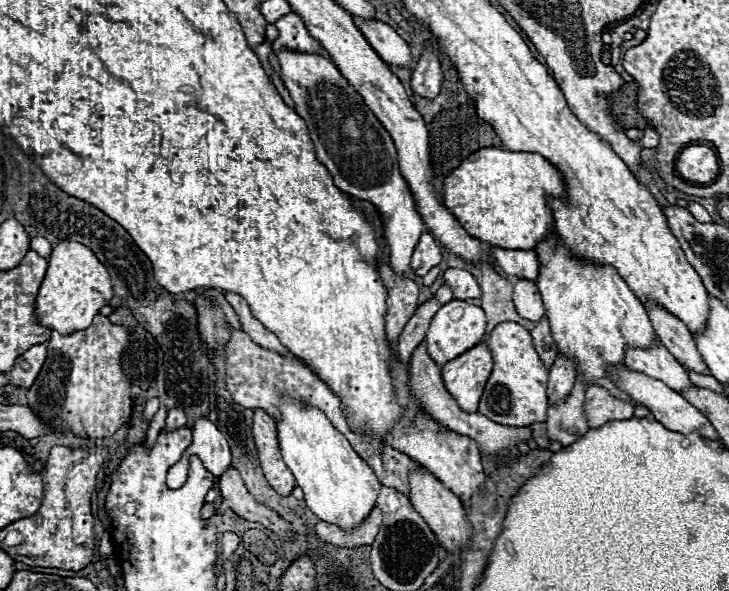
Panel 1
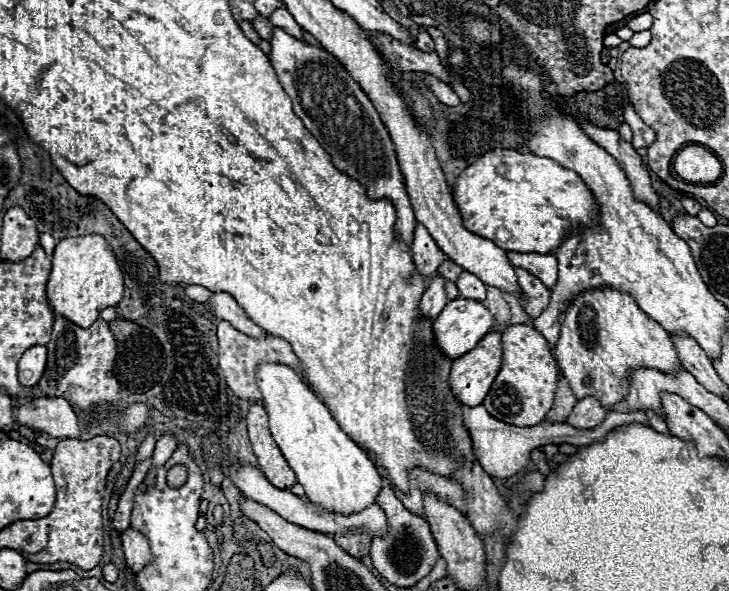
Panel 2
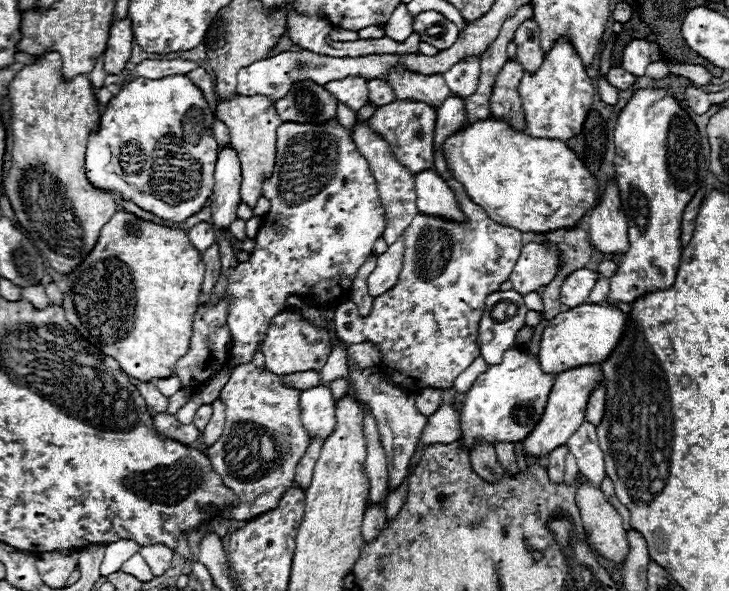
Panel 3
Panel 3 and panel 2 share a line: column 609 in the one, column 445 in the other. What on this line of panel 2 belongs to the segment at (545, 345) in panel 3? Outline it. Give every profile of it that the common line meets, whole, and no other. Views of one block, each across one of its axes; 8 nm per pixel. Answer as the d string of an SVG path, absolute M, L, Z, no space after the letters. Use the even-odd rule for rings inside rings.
M450 300L432 324L436 346L456 360L470 352L492 328L494 318L476 300Z

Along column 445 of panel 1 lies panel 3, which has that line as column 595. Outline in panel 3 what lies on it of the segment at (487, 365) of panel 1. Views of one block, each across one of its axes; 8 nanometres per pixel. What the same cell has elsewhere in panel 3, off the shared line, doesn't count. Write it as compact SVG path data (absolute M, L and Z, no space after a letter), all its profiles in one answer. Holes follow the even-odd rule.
M600 364L594 366L578 366L572 370L566 370L562 374L556 376L552 390L548 394L548 402L546 408L542 412L540 422L536 424L536 428L522 440L522 454L526 458L542 458L546 454L550 454L556 446L562 446L568 442L568 438L578 430L578 426L584 422L584 414L586 414L586 402L588 396L592 392L592 388L604 382L604 374ZM568 388L568 390L566 390Z

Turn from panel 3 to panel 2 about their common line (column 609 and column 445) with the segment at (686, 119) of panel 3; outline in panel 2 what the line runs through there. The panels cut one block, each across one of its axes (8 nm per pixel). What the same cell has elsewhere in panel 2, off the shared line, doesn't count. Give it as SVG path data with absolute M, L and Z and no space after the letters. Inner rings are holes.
M434 276L434 282L430 284L430 288L422 294L420 300L420 318L430 318L434 320L442 308L446 306L446 292L444 292L444 278L442 276Z

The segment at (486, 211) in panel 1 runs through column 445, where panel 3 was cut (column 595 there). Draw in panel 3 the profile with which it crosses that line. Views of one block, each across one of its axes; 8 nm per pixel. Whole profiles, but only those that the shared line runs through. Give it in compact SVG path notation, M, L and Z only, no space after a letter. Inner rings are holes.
M494 116L474 122L472 126L464 126L460 132L452 134L444 142L444 160L448 162L448 170L452 170L452 178L464 186L464 192L474 204L482 206L492 220L518 228L520 232L550 232L568 228L598 204L598 184L594 176L564 142L528 136Z

